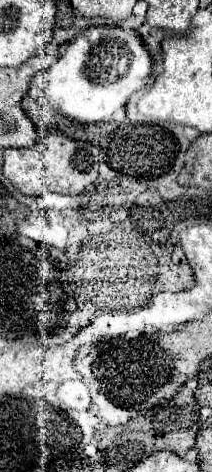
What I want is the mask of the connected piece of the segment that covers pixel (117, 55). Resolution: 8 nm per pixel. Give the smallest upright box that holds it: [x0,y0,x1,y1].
[33,27,151,123]

